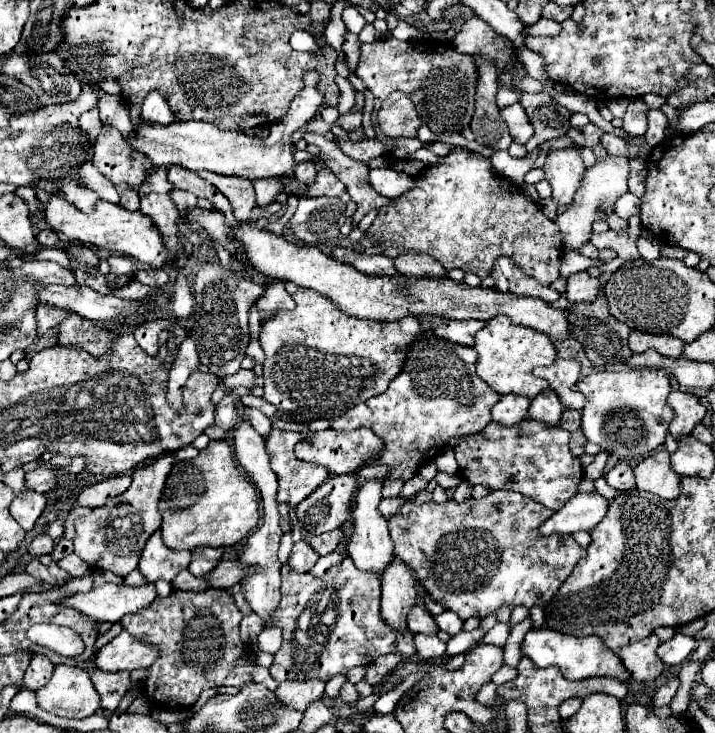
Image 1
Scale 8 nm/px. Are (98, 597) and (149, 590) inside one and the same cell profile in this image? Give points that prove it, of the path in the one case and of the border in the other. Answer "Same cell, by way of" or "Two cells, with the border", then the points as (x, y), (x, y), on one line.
Same cell, by way of (124, 592)

